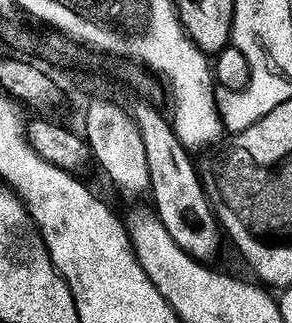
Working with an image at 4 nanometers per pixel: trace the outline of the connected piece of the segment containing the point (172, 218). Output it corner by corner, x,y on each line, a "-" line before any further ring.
142,100
138,109
133,109
132,115
135,123
137,123
141,138
144,142
144,148
147,150
148,174
150,175
149,195
154,195
153,209
157,216
168,230
168,234
172,234
172,238
176,242
176,246
180,246
189,256
203,262
209,261
209,256
214,256
218,252
218,243
224,240
223,233
220,231
219,224
215,217
214,209
207,199
206,190
203,187
203,181
200,179
199,169
194,169
194,164
189,160
187,149
184,148
174,133
171,121
165,118
150,104
146,104

